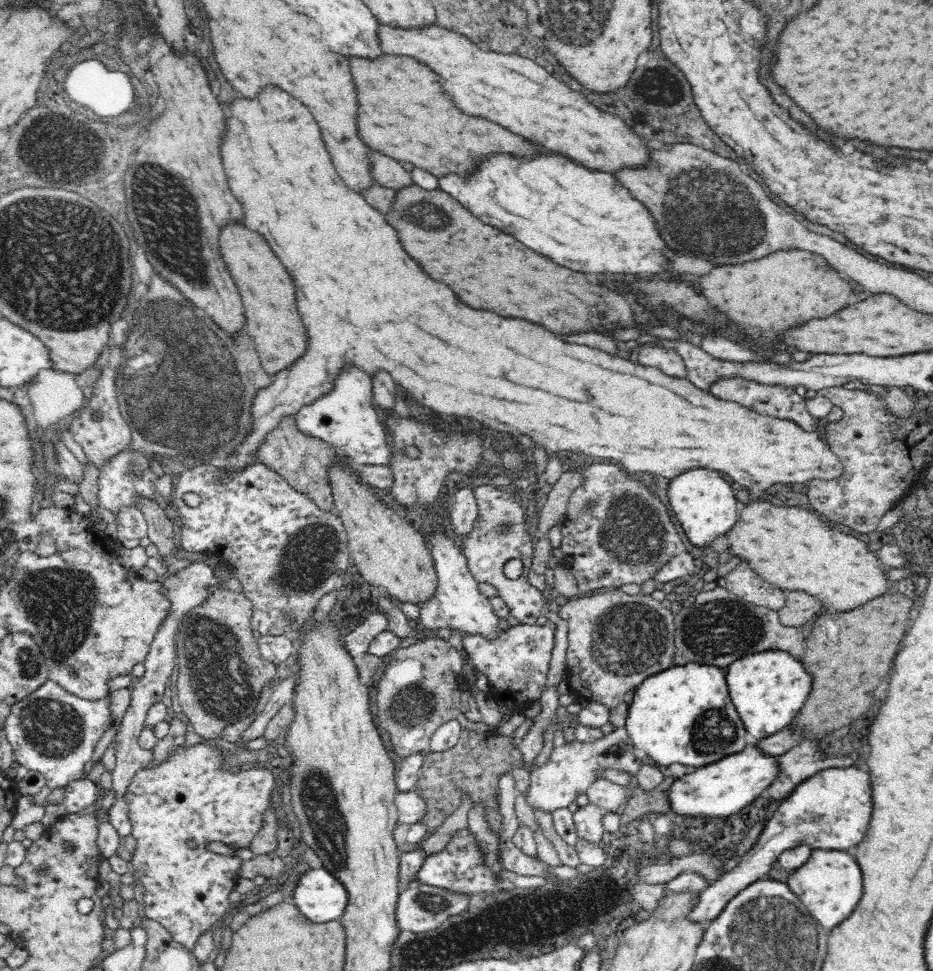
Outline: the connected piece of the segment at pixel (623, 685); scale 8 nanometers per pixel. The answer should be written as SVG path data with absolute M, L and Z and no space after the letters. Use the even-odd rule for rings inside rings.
M615 589L562 601L557 614L568 622L566 680L576 695L602 703L611 710L643 680L673 666L675 629L654 628L654 622L646 622L654 620L654 616L662 620L662 612L668 616L672 612L660 602L654 602L654 610L650 610L652 606L642 606L640 598L641 592L628 595ZM630 624L634 624L634 628L628 628Z

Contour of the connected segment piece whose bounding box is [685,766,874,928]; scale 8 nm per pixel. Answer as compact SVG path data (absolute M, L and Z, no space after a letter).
M856 766L848 768L828 768L806 782L802 782L796 790L781 802L772 807L766 827L756 842L756 845L744 856L738 865L728 871L713 886L704 888L696 896L696 902L689 908L685 919L690 924L706 926L725 908L741 889L746 888L752 881L758 880L760 875L766 874L771 865L782 852L800 846L798 842L810 844L813 849L840 848L848 850L862 842L868 822L872 816L872 788L870 788L870 774Z

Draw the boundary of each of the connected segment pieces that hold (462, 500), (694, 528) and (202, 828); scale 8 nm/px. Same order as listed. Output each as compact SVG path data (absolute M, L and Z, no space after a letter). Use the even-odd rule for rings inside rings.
M468 484L468 486L458 489L460 490L454 494L454 506L450 510L449 517L452 530L459 539L463 539L477 515L476 486Z
M692 468L668 480L668 496L672 510L694 546L710 546L716 538L726 534L737 521L740 502L734 496L735 491L730 482L724 480L722 472L710 468Z
M204 742L192 746L175 745L162 764L137 770L128 785L125 796L132 819L131 835L136 839L129 866L136 876L136 885L144 891L145 916L163 924L171 933L174 942L183 944L191 951L199 943L200 936L211 931L222 920L231 906L230 894L235 890L238 872L245 864L236 854L218 854L208 850L212 842L220 842L228 848L246 848L260 829L264 816L271 814L272 792L276 786L275 775L268 765L252 763L252 770L232 772L226 770L226 760L218 746ZM188 842L196 846L190 848Z

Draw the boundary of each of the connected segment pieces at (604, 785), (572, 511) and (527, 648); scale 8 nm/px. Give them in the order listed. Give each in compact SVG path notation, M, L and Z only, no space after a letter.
M598 778L588 785L586 793L590 803L602 807L606 812L618 812L618 808L627 800L627 790L628 787L624 785L614 784L605 778Z
M628 472L628 494L570 494L567 510L561 526L561 550L566 558L563 564L575 576L579 592L592 592L606 586L624 586L624 584L644 584L653 579L664 564L673 556L684 551L684 540L678 534L676 524L672 522L666 504L654 494L650 486L634 478Z
M509 622L507 627L494 637L464 634L462 642L472 663L489 682L487 697L512 714L522 714L526 712L526 708L530 708L532 702L541 698L542 690L548 682L550 658L556 640L554 634L554 627L549 623L528 625Z

